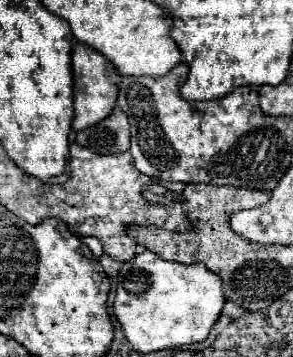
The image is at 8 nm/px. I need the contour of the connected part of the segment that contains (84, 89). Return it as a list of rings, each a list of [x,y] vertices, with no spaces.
[[[86,44],[72,46],[72,74],[74,74],[74,120],[72,130],[84,130],[104,120],[116,106],[120,76],[116,68],[96,50]]]

